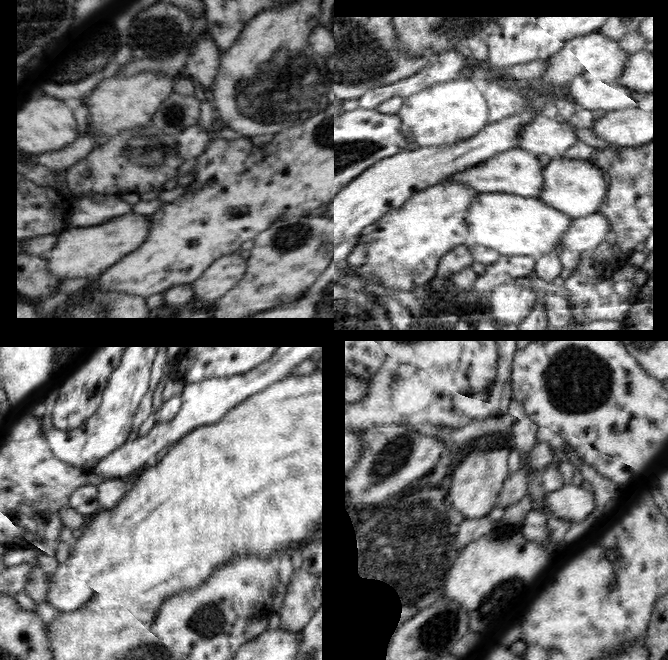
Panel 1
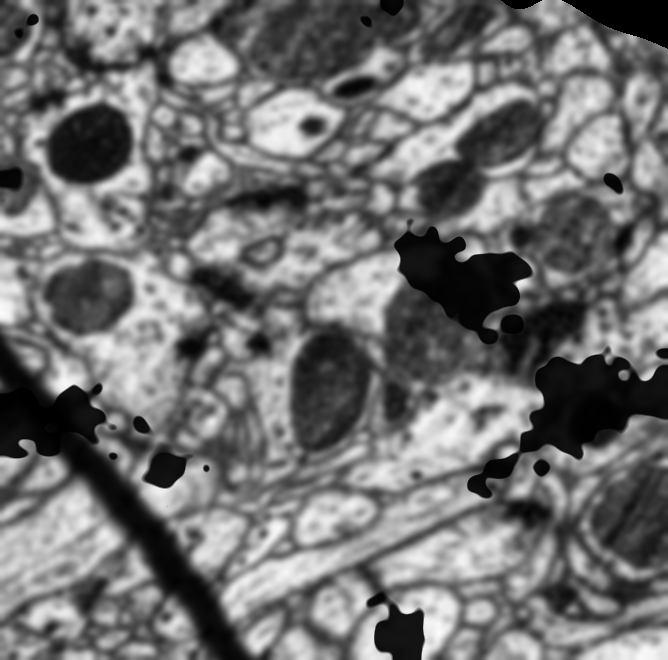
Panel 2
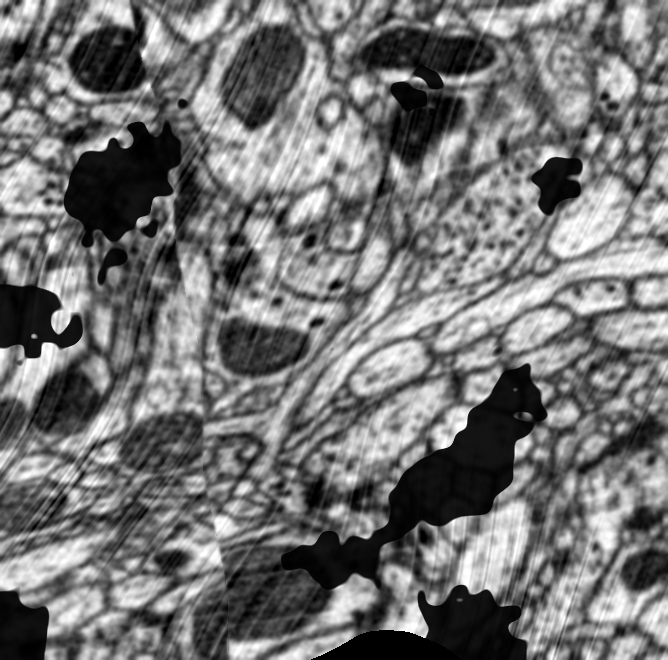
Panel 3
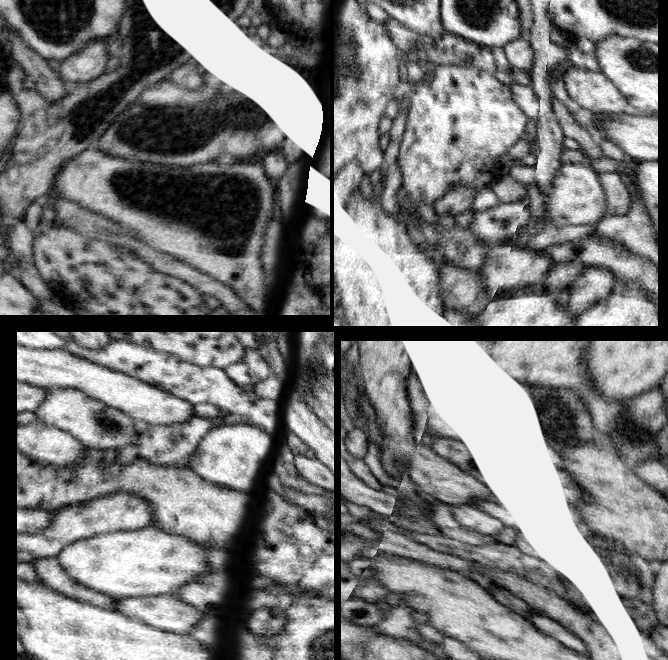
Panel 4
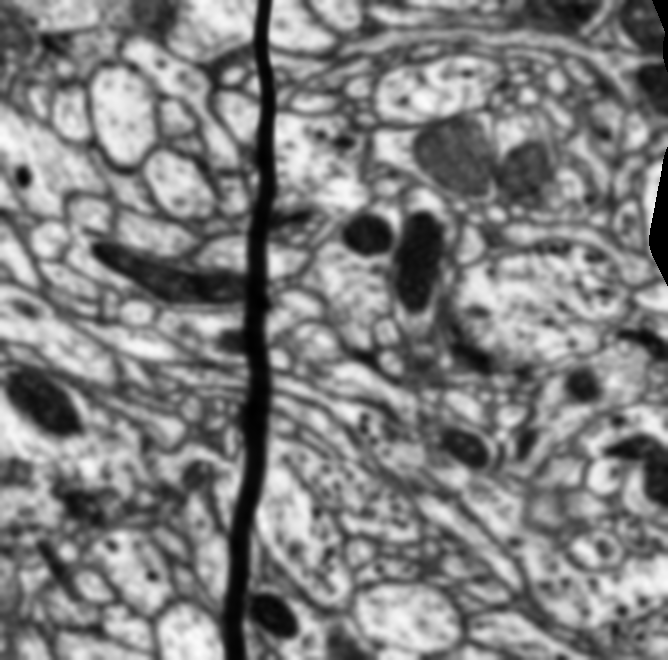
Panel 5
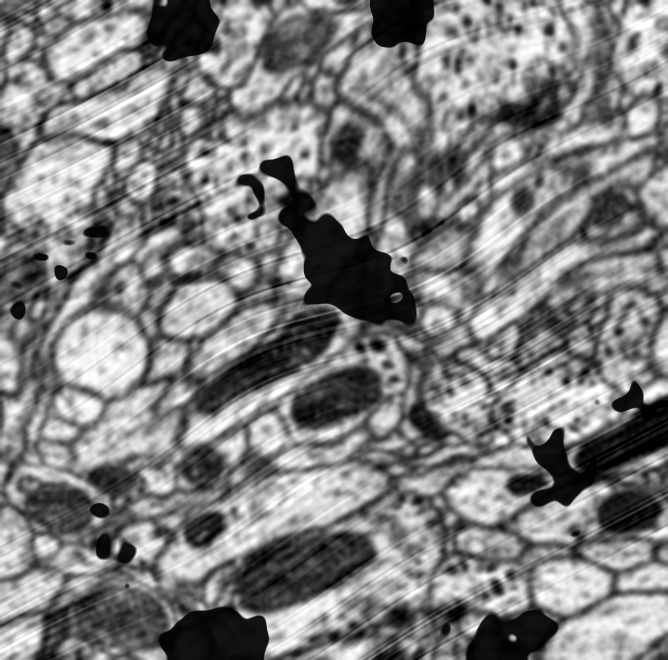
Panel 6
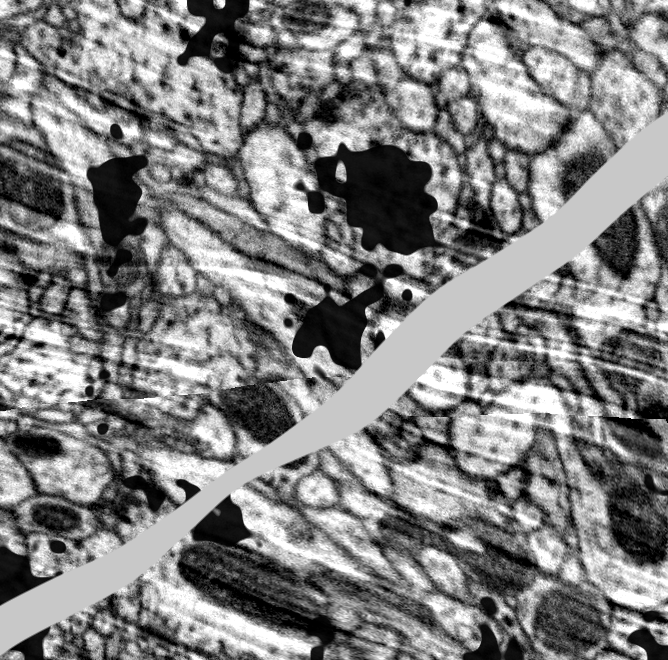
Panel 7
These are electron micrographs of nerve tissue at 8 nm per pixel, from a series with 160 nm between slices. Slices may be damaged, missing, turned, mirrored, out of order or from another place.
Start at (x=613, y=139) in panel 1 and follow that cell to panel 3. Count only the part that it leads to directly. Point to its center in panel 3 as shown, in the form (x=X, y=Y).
(x=656, y=329)

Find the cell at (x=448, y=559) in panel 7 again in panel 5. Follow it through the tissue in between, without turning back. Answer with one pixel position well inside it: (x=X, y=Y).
(x=46, y=242)

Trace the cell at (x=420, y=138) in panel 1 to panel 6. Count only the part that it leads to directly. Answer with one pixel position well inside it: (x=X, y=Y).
(x=491, y=497)

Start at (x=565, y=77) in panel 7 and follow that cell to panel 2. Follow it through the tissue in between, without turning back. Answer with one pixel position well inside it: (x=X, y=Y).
(x=202, y=61)

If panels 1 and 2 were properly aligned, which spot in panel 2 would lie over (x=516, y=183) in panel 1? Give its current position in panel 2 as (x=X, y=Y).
(x=370, y=586)

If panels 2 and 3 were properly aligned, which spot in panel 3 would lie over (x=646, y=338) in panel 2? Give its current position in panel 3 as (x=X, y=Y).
(x=74, y=578)

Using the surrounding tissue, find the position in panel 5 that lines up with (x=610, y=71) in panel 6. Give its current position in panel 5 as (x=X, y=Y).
(x=584, y=422)

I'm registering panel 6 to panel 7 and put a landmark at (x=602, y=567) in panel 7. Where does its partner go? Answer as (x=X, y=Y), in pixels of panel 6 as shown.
(x=15, y=464)

